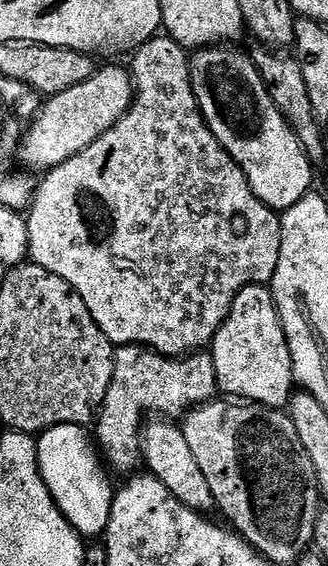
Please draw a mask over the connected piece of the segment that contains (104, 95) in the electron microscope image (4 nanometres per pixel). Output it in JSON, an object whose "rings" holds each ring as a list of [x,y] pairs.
{"rings":[[[104,66],[97,69],[82,84],[75,88],[66,88],[66,92],[51,95],[36,111],[32,125],[28,127],[18,151],[19,161],[24,161],[33,171],[47,172],[70,160],[75,154],[81,154],[90,144],[94,144],[132,106],[134,87],[132,76],[120,66]]]}

